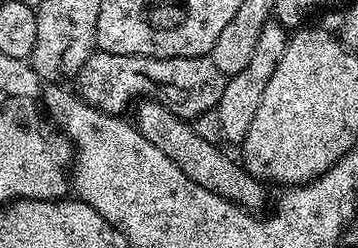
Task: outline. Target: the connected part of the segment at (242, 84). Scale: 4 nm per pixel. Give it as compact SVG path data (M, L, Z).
M276 21L266 23L251 53L251 61L247 61L247 69L226 78L223 97L219 97L215 108L219 113L221 139L224 142L239 145L247 137L247 129L251 129L251 121L255 121L255 113L259 113L259 101L263 101L263 93L267 89L267 83L271 81L271 73L275 73L279 57L283 57L283 49L289 37L290 32L280 23Z

